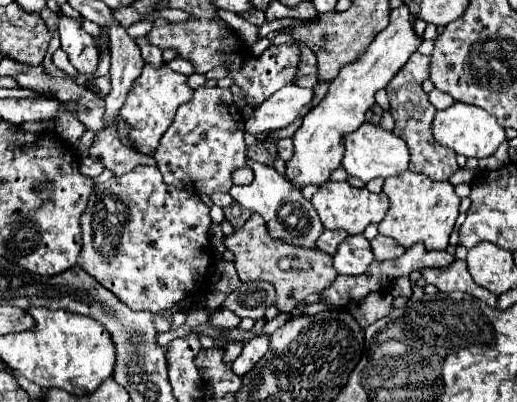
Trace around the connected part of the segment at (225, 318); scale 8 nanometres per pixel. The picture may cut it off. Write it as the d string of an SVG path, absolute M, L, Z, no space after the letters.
M222 309L222 311L214 313L214 317L210 319L210 323L216 325L216 327L222 327L222 329L232 329L232 327L236 327L240 323L240 317L232 315L232 311L224 311Z

